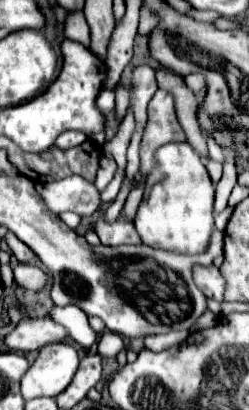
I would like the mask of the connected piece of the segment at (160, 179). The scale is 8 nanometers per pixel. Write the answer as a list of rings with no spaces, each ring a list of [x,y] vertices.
[[[188,141],[166,143],[154,153],[154,157],[156,167],[146,179],[144,199],[134,221],[138,235],[142,237],[144,245],[152,245],[158,249],[190,255],[206,251],[214,229],[214,185],[208,177],[206,167]]]

